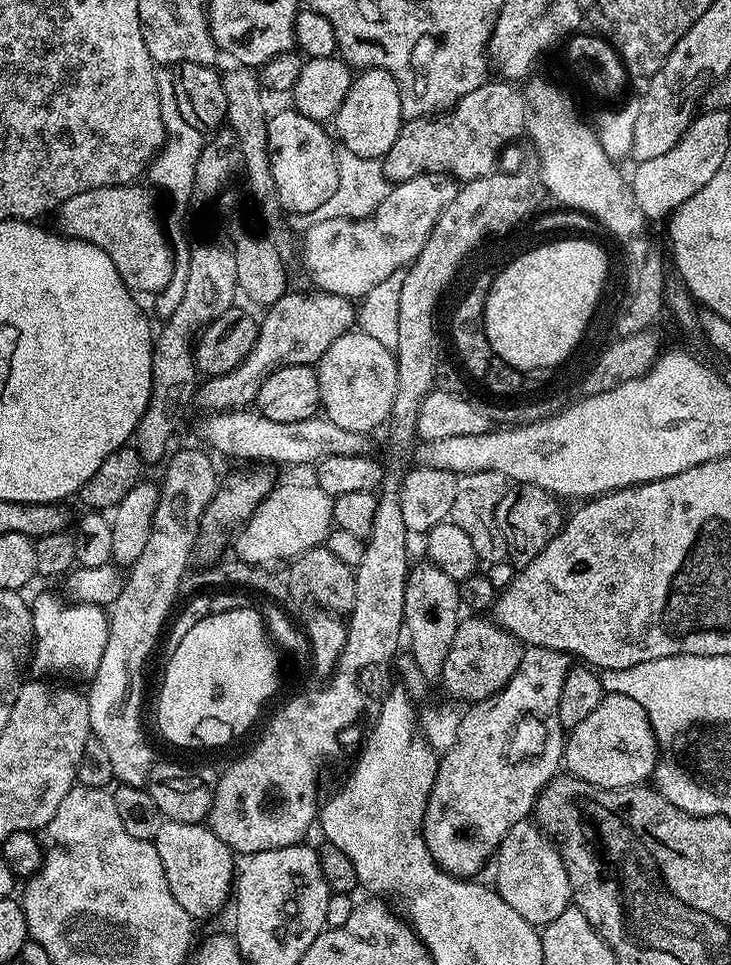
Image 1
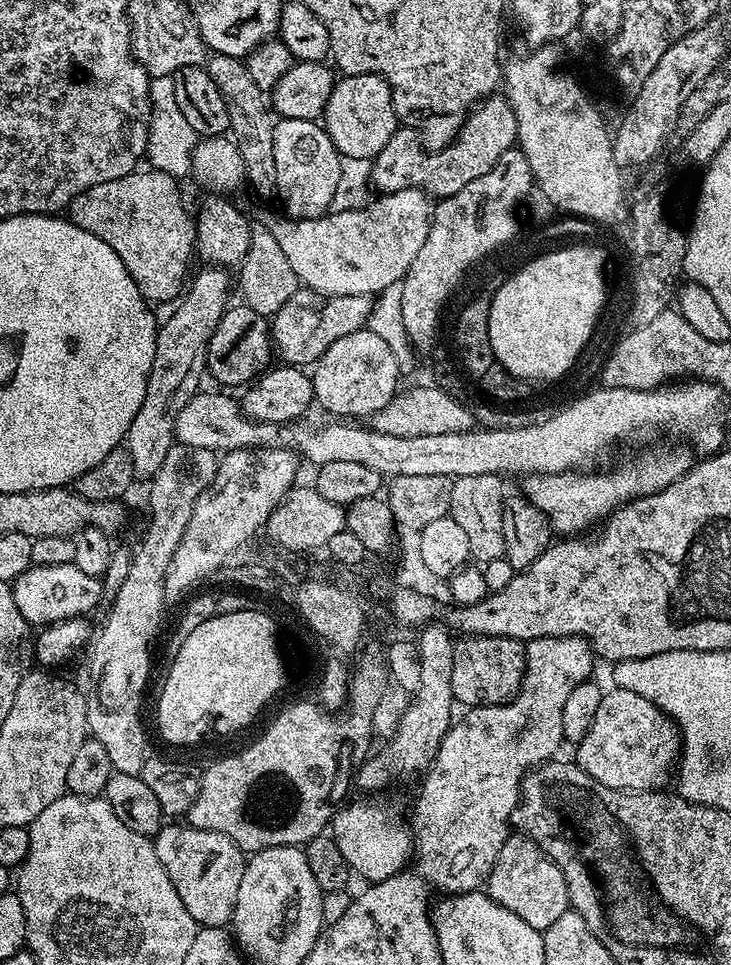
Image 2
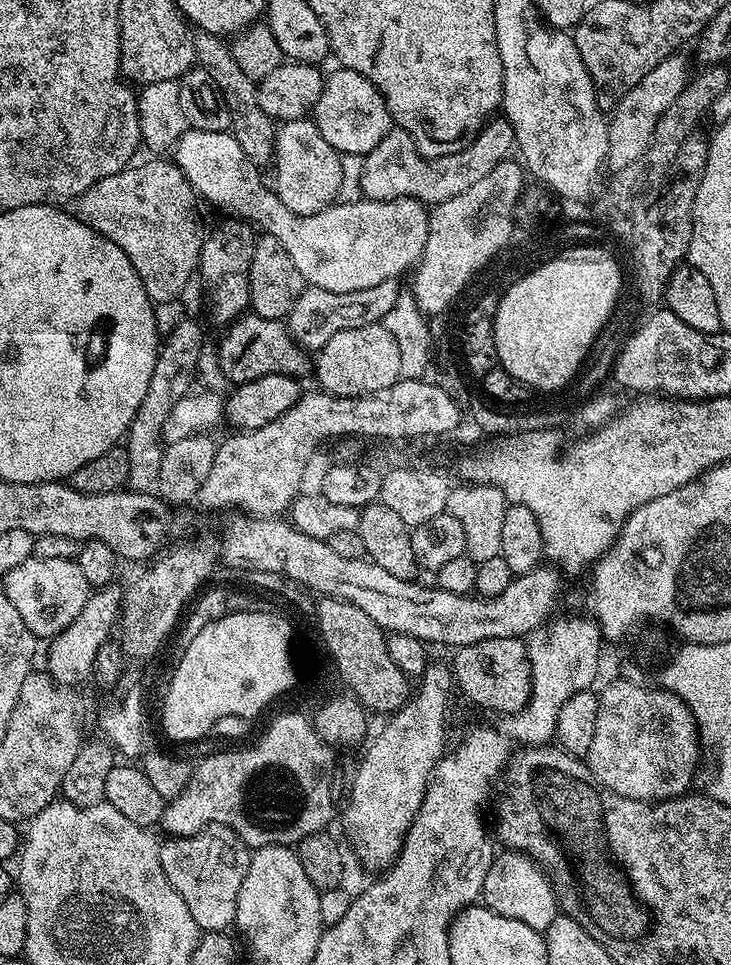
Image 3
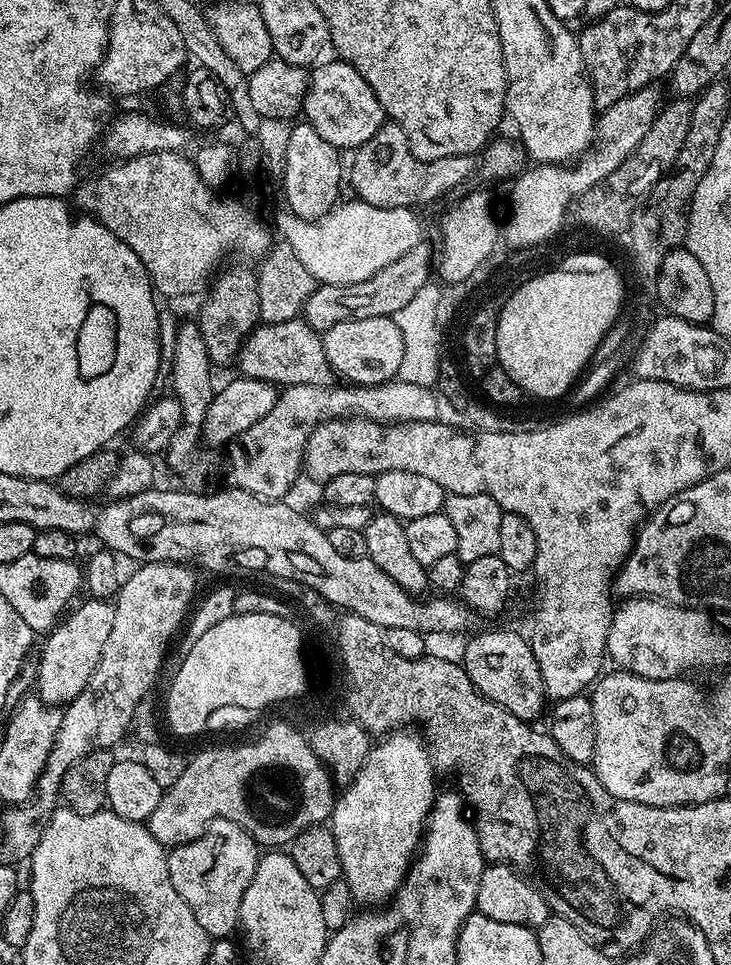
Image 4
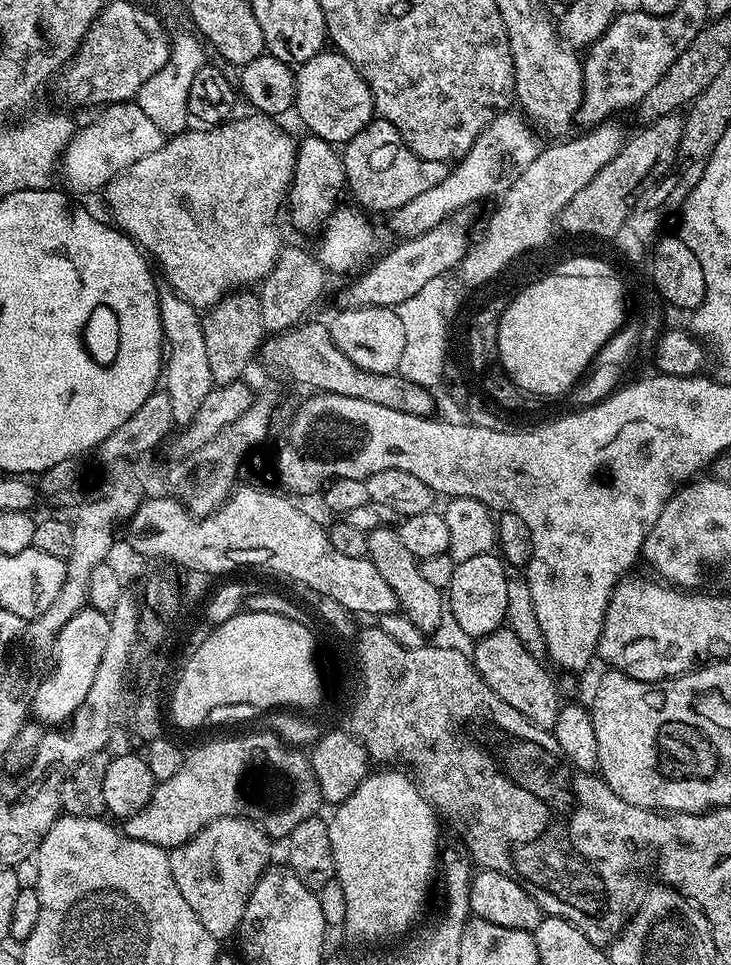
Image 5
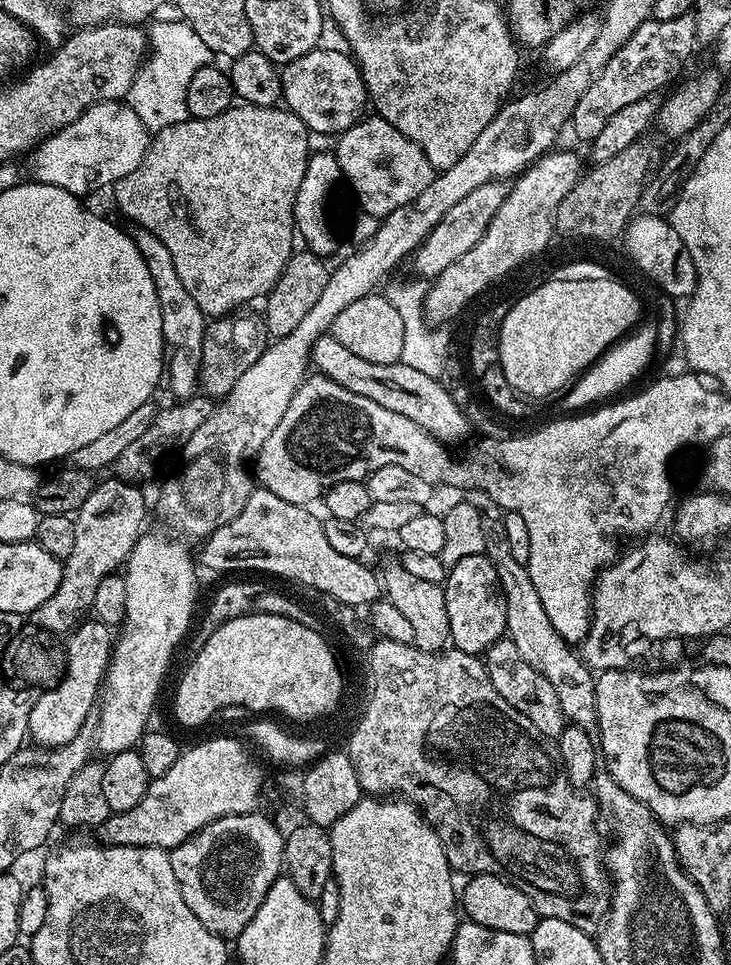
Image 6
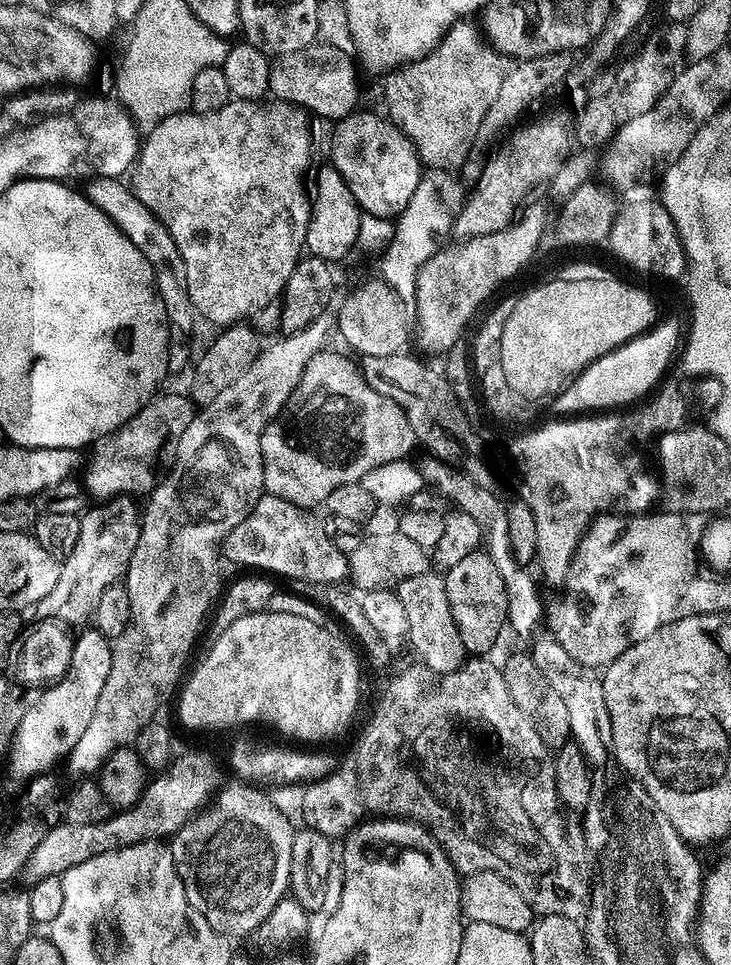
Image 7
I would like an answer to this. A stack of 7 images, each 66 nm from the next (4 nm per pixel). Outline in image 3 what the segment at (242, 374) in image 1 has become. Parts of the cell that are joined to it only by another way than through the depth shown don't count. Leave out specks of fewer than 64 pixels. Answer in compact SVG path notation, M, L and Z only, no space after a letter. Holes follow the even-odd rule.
M387 280L365 290L336 292L307 285L286 317L288 331L297 344L310 352L317 352L342 330L381 323L400 299L399 281Z

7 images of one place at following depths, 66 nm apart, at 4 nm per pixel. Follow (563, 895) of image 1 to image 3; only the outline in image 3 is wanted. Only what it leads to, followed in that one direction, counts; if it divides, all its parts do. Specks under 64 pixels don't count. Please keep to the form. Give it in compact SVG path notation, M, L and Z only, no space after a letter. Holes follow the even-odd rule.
M504 850L493 859L490 871L486 874L482 893L483 907L489 908L494 914L502 914L502 918L514 918L514 922L526 922L530 930L541 934L548 931L550 922L558 915L556 891L548 873L524 852Z

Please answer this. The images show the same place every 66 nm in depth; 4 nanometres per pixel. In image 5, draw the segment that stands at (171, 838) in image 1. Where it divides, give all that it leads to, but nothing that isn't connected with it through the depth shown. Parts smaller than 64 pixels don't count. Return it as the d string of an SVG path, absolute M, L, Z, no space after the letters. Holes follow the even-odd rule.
M227 816L208 824L194 839L187 840L182 846L168 852L170 874L174 874L174 882L178 890L182 890L182 898L186 898L198 922L202 922L202 926L206 926L206 930L210 930L212 936L223 938L231 932L233 935L239 929L246 902L262 874L270 867L268 844L270 845L270 838L251 820L246 820L243 816Z

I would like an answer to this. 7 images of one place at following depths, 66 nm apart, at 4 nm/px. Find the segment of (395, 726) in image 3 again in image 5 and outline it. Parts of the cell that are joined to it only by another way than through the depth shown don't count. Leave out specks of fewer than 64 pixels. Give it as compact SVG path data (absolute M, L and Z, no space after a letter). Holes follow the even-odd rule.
M376 770L365 776L364 781L346 798L346 802L335 805L333 816L327 817L330 830L330 850L334 850L334 866L336 867L335 881L340 883L345 892L345 920L343 927L356 940L388 940L391 936L400 936L420 915L428 904L428 891L432 888L432 875L438 872L438 853L440 848L440 828L435 808L420 791L419 784L404 770Z

